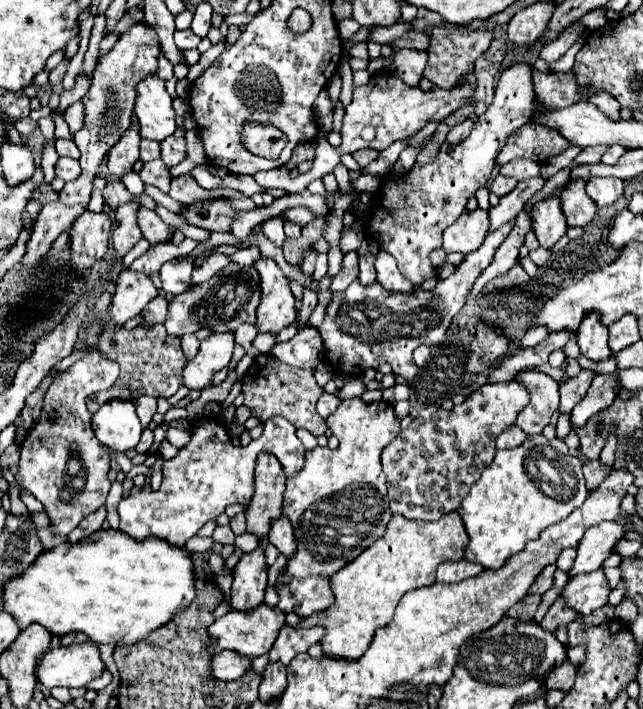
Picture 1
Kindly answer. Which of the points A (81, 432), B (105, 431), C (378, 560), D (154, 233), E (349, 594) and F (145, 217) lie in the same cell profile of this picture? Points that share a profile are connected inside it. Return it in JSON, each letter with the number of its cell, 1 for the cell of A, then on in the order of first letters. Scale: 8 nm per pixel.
{"A":1,"B":2,"C":3,"D":4,"E":3,"F":4}

